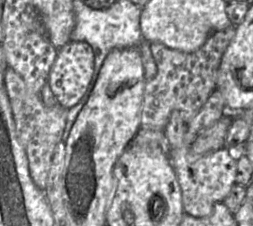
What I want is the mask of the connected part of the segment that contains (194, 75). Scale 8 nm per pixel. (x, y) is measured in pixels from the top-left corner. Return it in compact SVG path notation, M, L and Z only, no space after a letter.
M234 26L213 32L205 44L192 53L184 53L152 42L150 50L157 66L157 74L145 85L141 127L164 131L173 110L179 110L188 125L214 91L221 58L234 36Z

